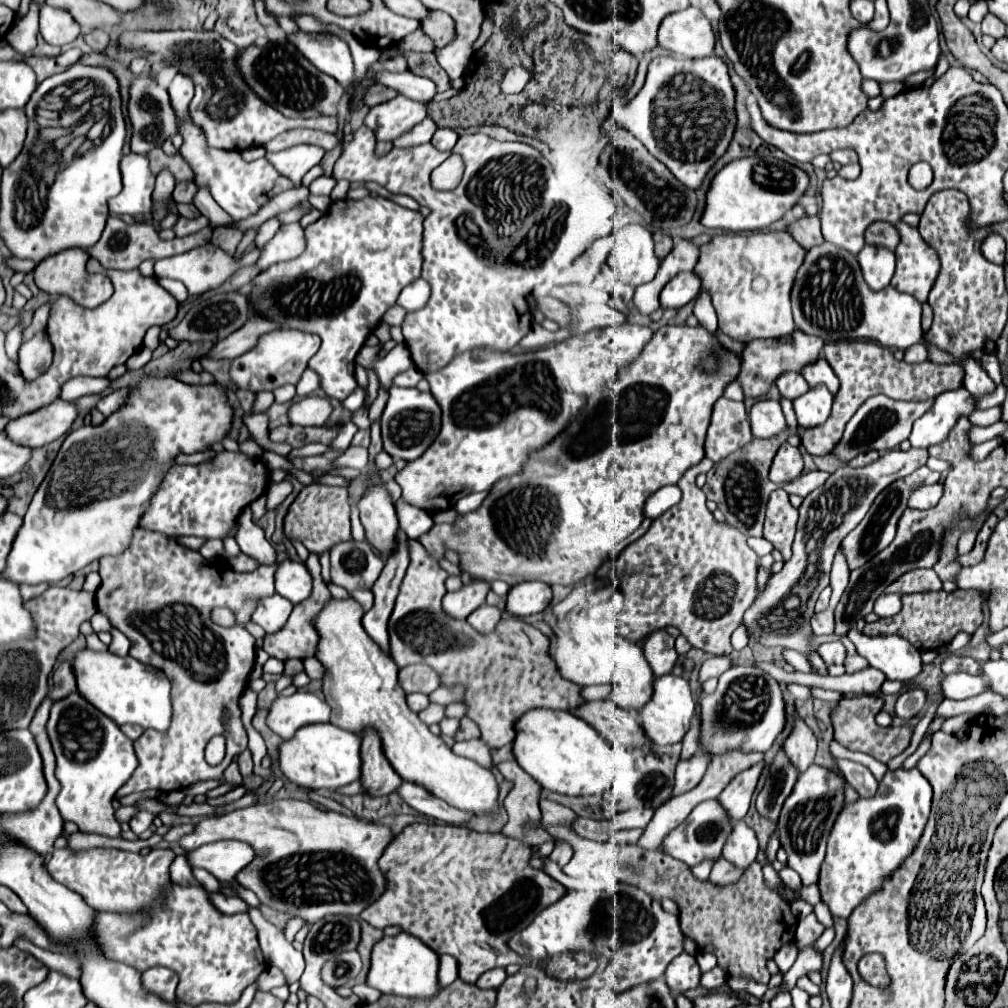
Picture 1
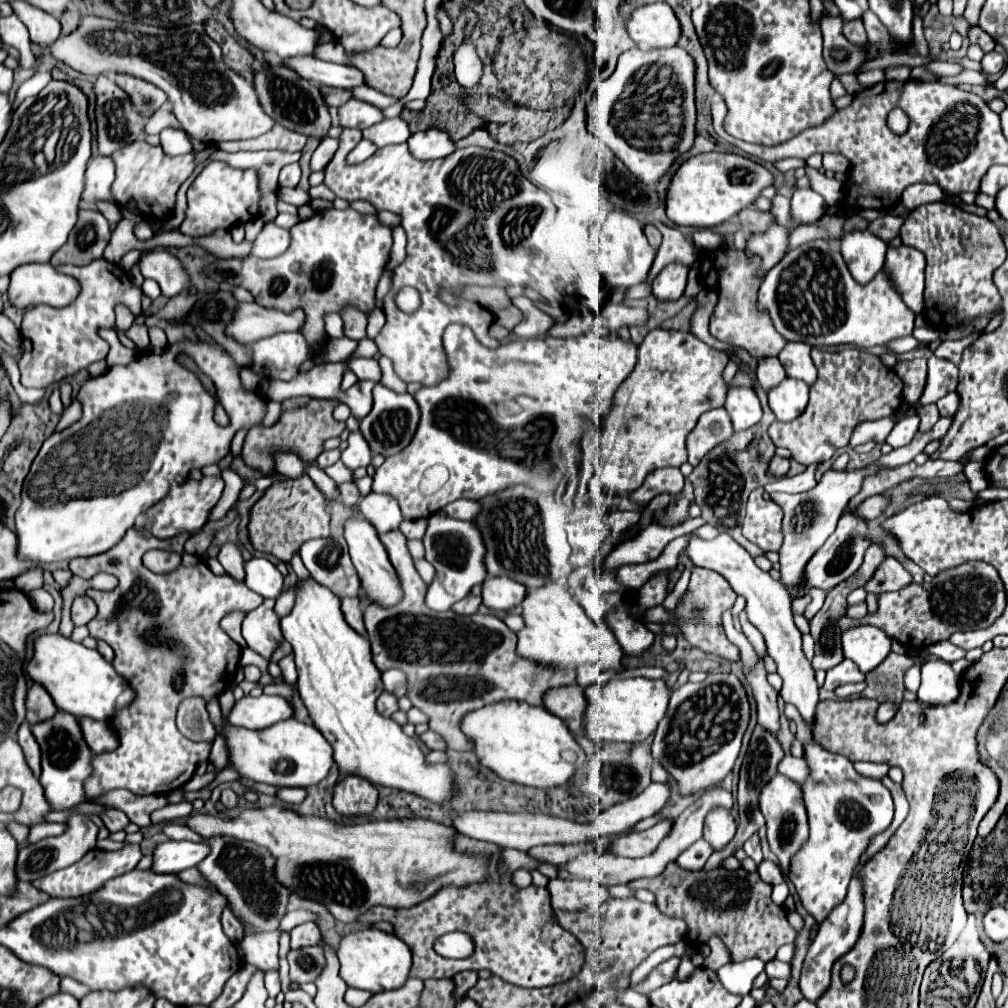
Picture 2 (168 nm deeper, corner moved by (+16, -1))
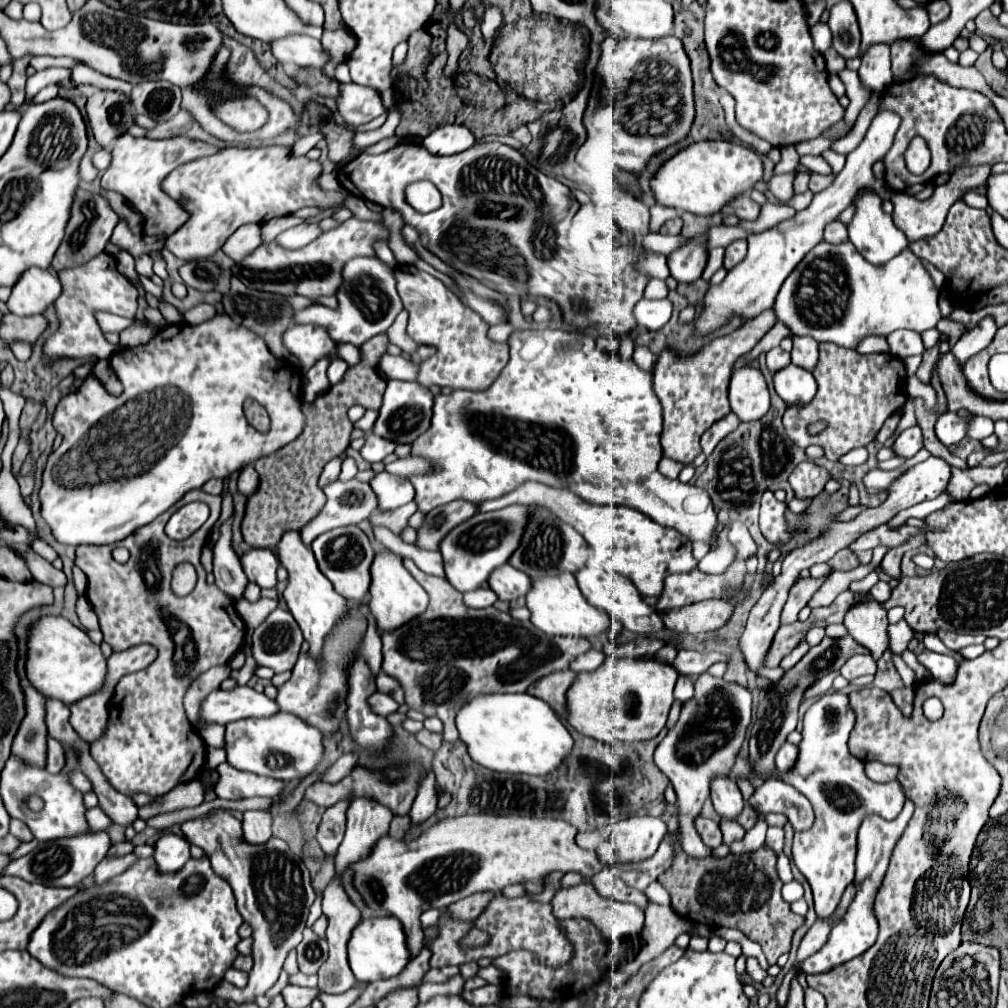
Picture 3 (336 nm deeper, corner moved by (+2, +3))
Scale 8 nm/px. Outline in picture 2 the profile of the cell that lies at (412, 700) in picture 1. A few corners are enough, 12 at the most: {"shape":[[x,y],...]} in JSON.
{"shape":[[382,693],[376,699],[380,715],[390,717],[398,711],[396,697],[392,693]]}

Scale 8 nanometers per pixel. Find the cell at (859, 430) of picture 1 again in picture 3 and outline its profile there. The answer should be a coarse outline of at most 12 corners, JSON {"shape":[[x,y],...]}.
{"shape":[[990,317],[964,333],[950,353],[964,367],[974,353],[992,341],[996,329]]}

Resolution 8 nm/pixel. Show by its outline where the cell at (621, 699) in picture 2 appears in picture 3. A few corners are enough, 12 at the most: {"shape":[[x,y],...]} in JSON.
{"shape":[[654,659],[578,673],[568,723],[604,743],[654,739],[678,673]]}

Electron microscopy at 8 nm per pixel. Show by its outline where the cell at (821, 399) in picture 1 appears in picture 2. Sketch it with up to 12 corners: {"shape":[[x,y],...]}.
{"shape":[[786,377],[768,391],[778,421],[808,405],[808,385]]}

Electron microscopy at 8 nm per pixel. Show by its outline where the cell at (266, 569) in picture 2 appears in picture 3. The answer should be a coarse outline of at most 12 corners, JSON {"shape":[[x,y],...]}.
{"shape":[[250,549],[242,567],[250,581],[274,589],[278,559],[268,549]]}

